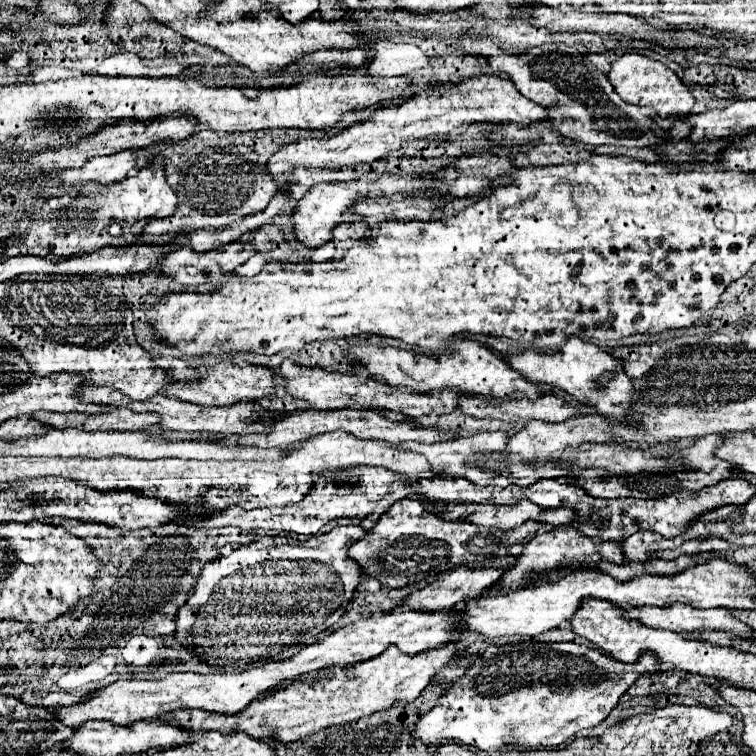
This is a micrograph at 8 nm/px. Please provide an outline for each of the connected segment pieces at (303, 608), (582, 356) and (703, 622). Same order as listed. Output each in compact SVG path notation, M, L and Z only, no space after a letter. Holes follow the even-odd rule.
M338 526L328 534L316 534L316 536L298 536L298 538L262 536L258 542L240 546L230 556L220 556L208 562L198 574L190 598L176 614L176 632L174 632L176 640L182 646L188 648L194 646L190 628L192 628L192 618L198 612L202 614L222 612L232 616L234 614L334 614L334 612L344 614L350 604L352 592L360 582L360 568L354 560L346 556L346 552L356 540L362 538L362 534L366 534L366 530L362 530L360 526Z
M570 338L558 352L536 352L536 350L522 350L522 352L500 352L500 356L526 380L530 382L544 382L556 386L570 394L576 402L594 406L600 414L622 420L622 416L630 410L630 400L634 394L632 380L626 376L622 362L612 358L610 354L602 352L590 342L582 342L580 338ZM604 372L614 372L614 378L608 382L608 388L598 386L598 378Z
M668 604L668 606L642 606L624 610L626 620L640 620L650 628L662 628L670 632L700 632L700 630L724 630L732 634L750 634L746 624L738 622L730 610L712 608L698 610L688 604Z

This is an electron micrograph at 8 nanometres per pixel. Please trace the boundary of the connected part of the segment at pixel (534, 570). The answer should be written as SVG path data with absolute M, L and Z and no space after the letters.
M558 526L558 528L552 528L550 532L544 532L544 534L536 534L530 544L524 548L524 554L518 558L516 566L510 568L500 584L496 588L492 588L488 592L488 596L498 596L498 594L506 594L506 592L514 592L514 590L520 590L526 586L528 578L532 574L542 574L542 572L548 572L548 570L554 570L562 564L572 564L572 562L580 562L580 564L596 564L598 560L610 560L614 564L624 564L626 558L624 558L624 550L618 542L598 542L598 540L592 540L592 538L586 538L582 536L582 532L578 532L574 526Z

